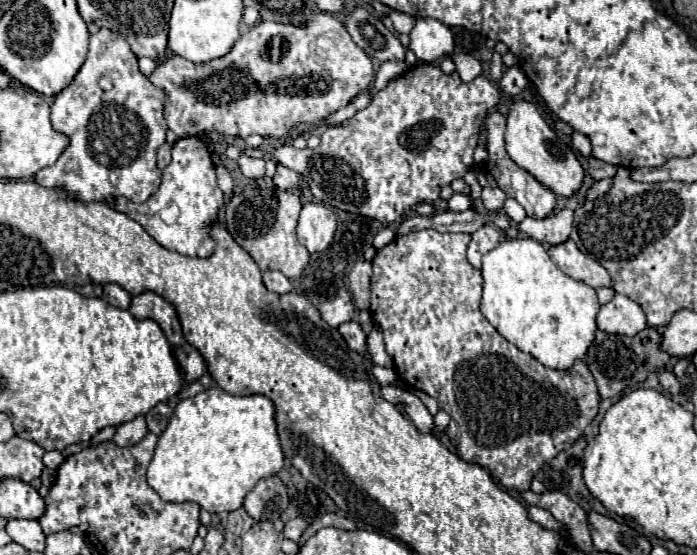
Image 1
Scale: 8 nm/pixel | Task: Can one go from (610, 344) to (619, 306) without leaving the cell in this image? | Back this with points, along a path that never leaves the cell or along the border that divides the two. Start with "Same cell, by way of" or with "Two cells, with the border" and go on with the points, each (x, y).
Two cells, with the border (597, 330), (613, 333), (614, 335), (633, 337), (649, 326)

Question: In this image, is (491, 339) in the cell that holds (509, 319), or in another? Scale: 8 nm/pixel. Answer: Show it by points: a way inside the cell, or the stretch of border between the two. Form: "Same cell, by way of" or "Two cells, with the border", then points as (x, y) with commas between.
Two cells, with the border (483, 290), (480, 301), (482, 315), (486, 317), (490, 325), (502, 337), (505, 337), (512, 345), (516, 345), (524, 353), (531, 355)

